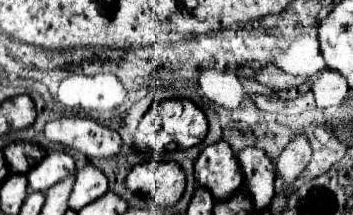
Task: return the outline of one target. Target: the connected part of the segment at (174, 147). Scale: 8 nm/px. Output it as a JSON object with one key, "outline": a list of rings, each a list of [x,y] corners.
{"outline":[[[168,99],[162,103],[154,103],[152,109],[142,117],[138,131],[134,135],[134,149],[144,153],[148,149],[154,151],[178,151],[178,149],[190,149],[204,141],[208,131],[208,121],[204,113],[188,99]]]}

